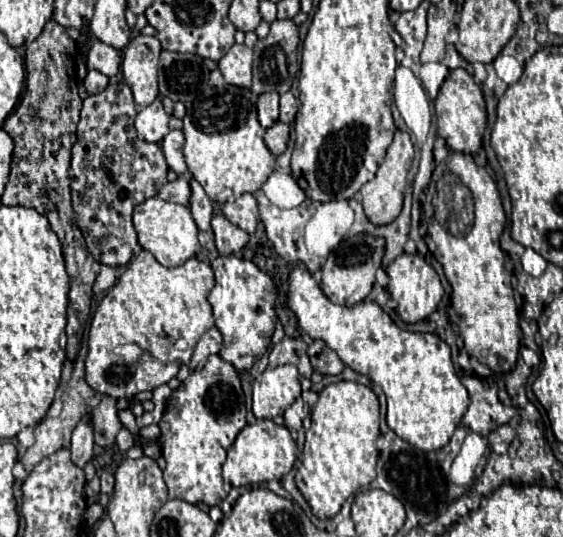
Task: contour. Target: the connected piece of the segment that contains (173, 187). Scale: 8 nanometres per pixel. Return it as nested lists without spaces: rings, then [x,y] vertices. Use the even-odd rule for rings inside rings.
[[[178,177],[176,181],[166,183],[158,197],[162,197],[164,201],[176,201],[180,205],[190,205],[190,183],[184,177]]]

